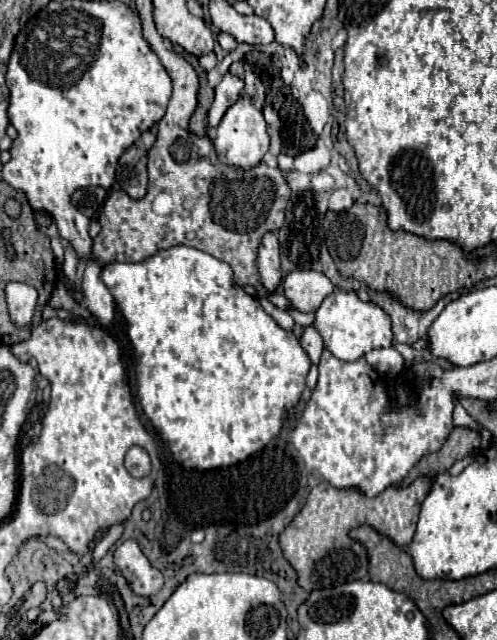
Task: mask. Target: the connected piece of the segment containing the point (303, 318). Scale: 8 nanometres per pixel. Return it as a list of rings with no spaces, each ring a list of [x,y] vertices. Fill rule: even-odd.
[[[287,310],[287,312],[293,316],[295,324],[297,324],[297,326],[301,326],[301,328],[311,326],[311,324],[313,324],[313,320],[315,320],[315,314],[313,314],[313,312],[297,312],[297,310]]]

